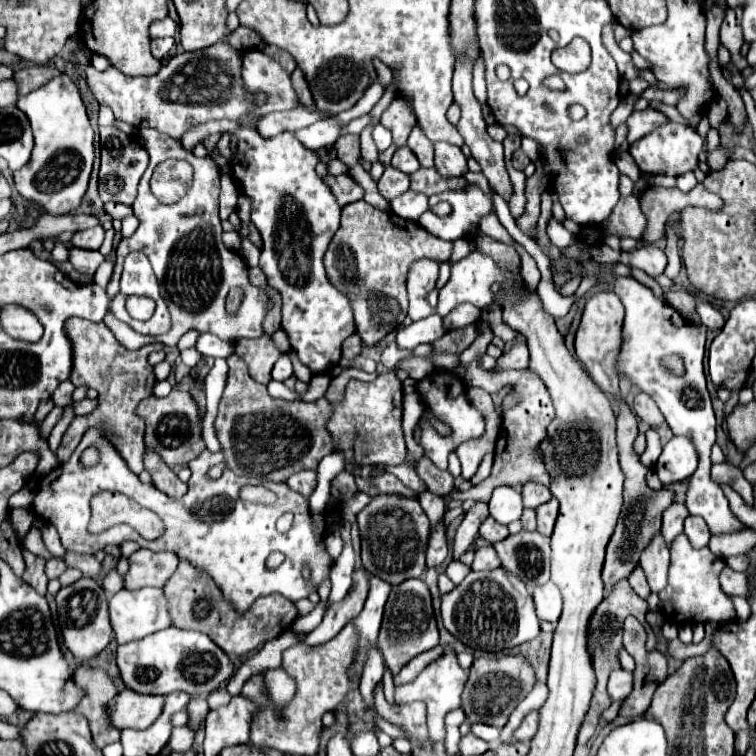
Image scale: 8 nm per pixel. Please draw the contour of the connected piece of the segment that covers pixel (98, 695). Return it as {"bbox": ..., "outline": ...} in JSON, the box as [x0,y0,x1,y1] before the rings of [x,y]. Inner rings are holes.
{"bbox":[75,665,121,747],"outline":[[[79,665],[75,671],[75,679],[87,691],[75,711],[83,713],[89,719],[95,745],[105,747],[109,743],[119,741],[121,731],[109,719],[109,703],[119,691],[109,673],[99,667]]]}

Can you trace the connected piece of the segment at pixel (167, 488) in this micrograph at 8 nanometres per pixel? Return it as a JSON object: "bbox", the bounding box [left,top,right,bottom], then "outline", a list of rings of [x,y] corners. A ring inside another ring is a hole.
{"bbox":[145,451,187,499],"outline":[[[147,451],[145,453],[145,469],[151,473],[153,483],[159,491],[169,495],[171,499],[179,499],[187,493],[187,485],[181,483],[181,479],[159,459],[159,455]]]}

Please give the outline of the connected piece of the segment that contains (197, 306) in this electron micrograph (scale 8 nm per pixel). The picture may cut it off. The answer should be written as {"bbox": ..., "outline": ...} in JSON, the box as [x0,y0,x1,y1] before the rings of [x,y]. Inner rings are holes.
{"bbox":[107,129,269,347],"outline":[[[141,129],[137,141],[147,149],[151,161],[143,179],[139,183],[139,195],[133,203],[133,213],[139,219],[137,231],[121,239],[115,249],[116,262],[112,277],[107,285],[107,292],[113,298],[120,290],[120,278],[124,260],[129,253],[141,251],[147,255],[153,271],[159,279],[161,295],[171,313],[171,329],[167,333],[155,335],[153,339],[173,347],[187,331],[197,333],[213,333],[223,341],[235,343],[239,339],[253,339],[265,335],[263,319],[267,315],[269,295],[263,287],[255,287],[247,275],[247,263],[237,251],[231,251],[221,241],[221,221],[219,221],[219,169],[211,157],[199,159],[193,153],[187,153],[179,141],[171,141],[165,133],[155,129]],[[169,157],[187,157],[191,167],[195,169],[195,179],[183,199],[173,205],[165,205],[157,201],[157,197],[149,189],[149,177],[157,163]],[[231,287],[241,287],[244,291],[243,303],[235,319],[229,319],[225,313],[225,297]]]}

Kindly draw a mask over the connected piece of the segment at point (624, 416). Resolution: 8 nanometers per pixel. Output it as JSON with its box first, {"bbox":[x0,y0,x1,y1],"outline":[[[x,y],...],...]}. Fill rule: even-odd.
{"bbox":[603,403,675,593],"outline":[[[627,403],[621,405],[621,411],[617,415],[617,445],[619,445],[619,463],[621,471],[625,475],[625,491],[623,491],[623,511],[619,515],[615,533],[609,539],[607,545],[607,557],[603,565],[603,583],[605,591],[609,593],[615,583],[629,579],[633,569],[639,565],[641,553],[647,549],[651,539],[661,531],[661,515],[663,511],[675,501],[675,493],[671,489],[649,489],[645,481],[645,467],[639,463],[639,455],[633,449],[637,437],[637,417],[631,413]]]}

